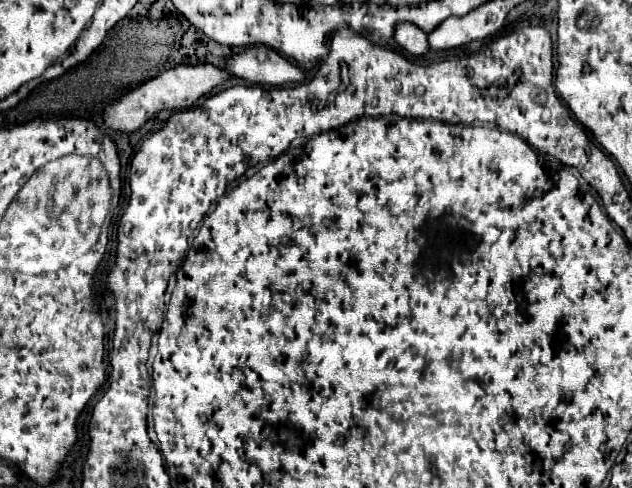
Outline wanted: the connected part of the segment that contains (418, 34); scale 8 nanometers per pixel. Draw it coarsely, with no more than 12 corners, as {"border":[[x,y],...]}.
{"border":[[397,24],[395,40],[415,56],[429,52],[427,34]]}

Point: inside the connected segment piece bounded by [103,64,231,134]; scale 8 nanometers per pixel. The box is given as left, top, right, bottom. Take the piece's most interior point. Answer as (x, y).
(179, 89)

